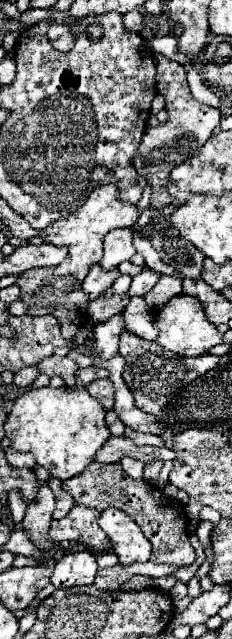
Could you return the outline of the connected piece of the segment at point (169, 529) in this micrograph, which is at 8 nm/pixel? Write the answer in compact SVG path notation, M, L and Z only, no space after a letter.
M91 463L83 475L77 475L75 479L69 479L63 483L63 489L69 491L69 495L75 499L75 503L83 503L85 507L93 507L97 511L103 511L107 507L119 507L123 509L147 535L147 539L153 545L153 563L169 563L169 565L191 565L195 561L195 551L189 543L187 535L187 519L185 511L179 505L179 501L163 497L163 493L143 481L143 479L131 479L123 473L119 463Z

